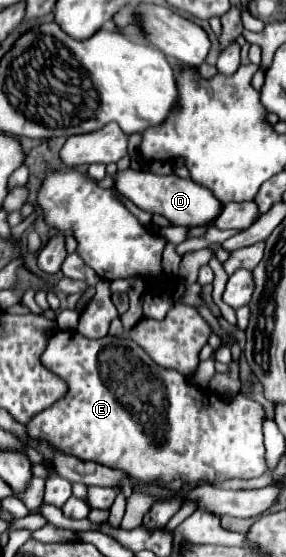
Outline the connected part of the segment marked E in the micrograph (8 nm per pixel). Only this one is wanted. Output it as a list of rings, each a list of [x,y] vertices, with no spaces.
[[[55,332],[49,340],[41,362],[67,380],[67,394],[49,410],[39,412],[29,424],[31,438],[47,440],[53,448],[81,460],[93,460],[109,468],[121,468],[131,478],[141,482],[153,480],[229,480],[229,478],[259,478],[267,472],[265,446],[263,446],[263,422],[267,418],[265,408],[241,394],[235,400],[221,400],[213,390],[201,390],[191,386],[185,376],[173,370],[157,366],[141,346],[131,338],[105,336],[89,340],[77,332]]]

